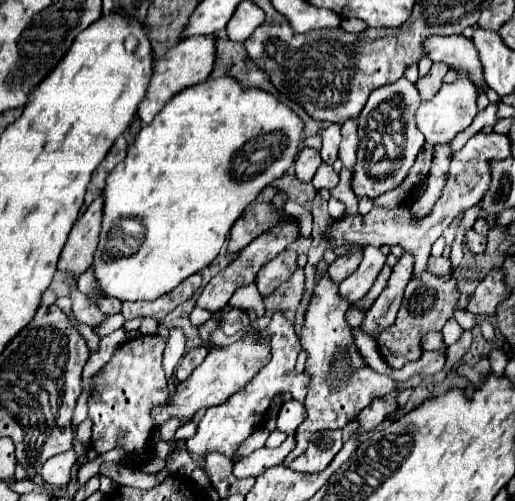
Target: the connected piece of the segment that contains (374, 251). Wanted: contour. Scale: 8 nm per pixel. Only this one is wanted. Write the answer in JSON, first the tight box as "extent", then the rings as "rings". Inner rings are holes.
{"extent":[340,244,386,304],"rings":[[[366,244],[362,248],[362,252],[364,252],[364,258],[362,258],[360,266],[356,268],[356,272],[350,274],[344,282],[340,282],[340,298],[344,298],[350,304],[362,300],[368,294],[380,268],[386,262],[386,256],[376,246]]]}

